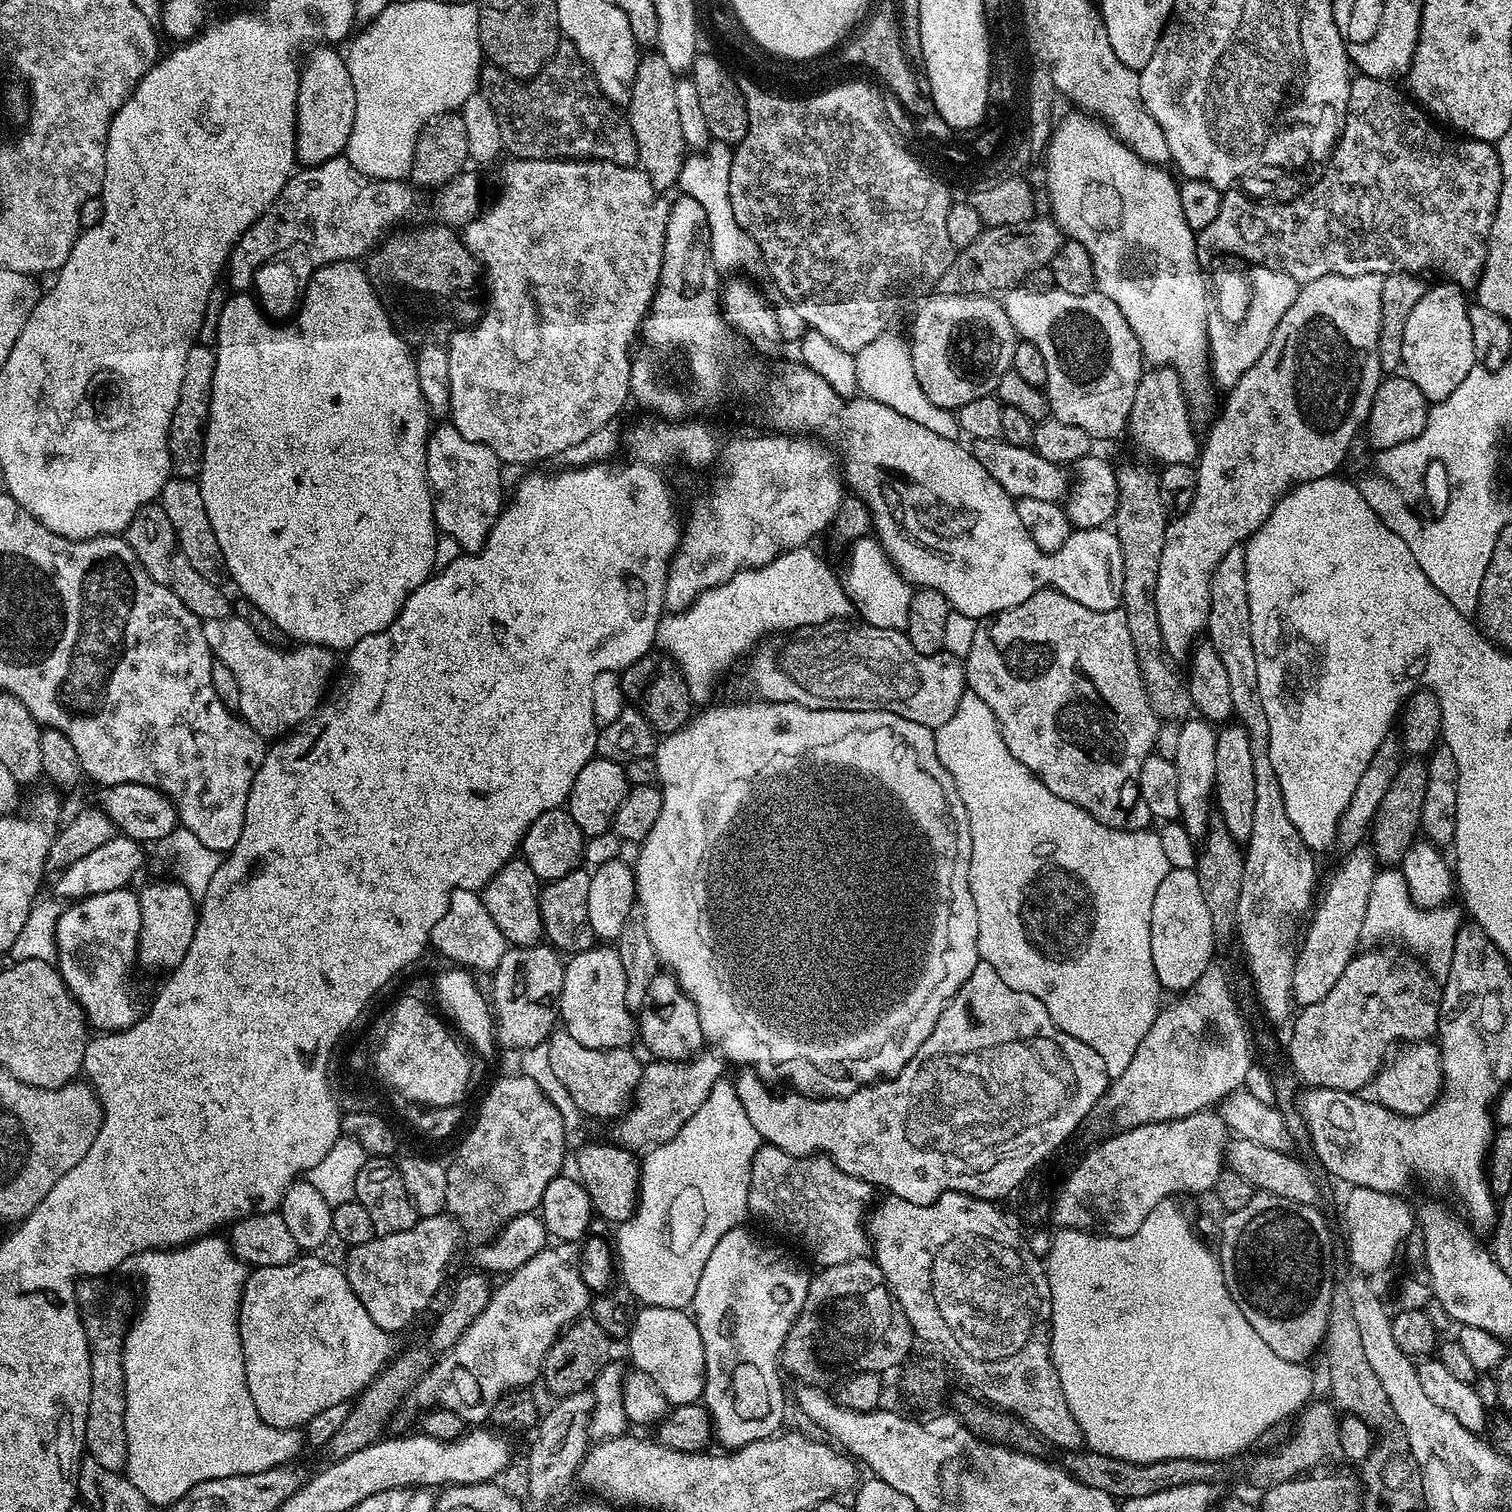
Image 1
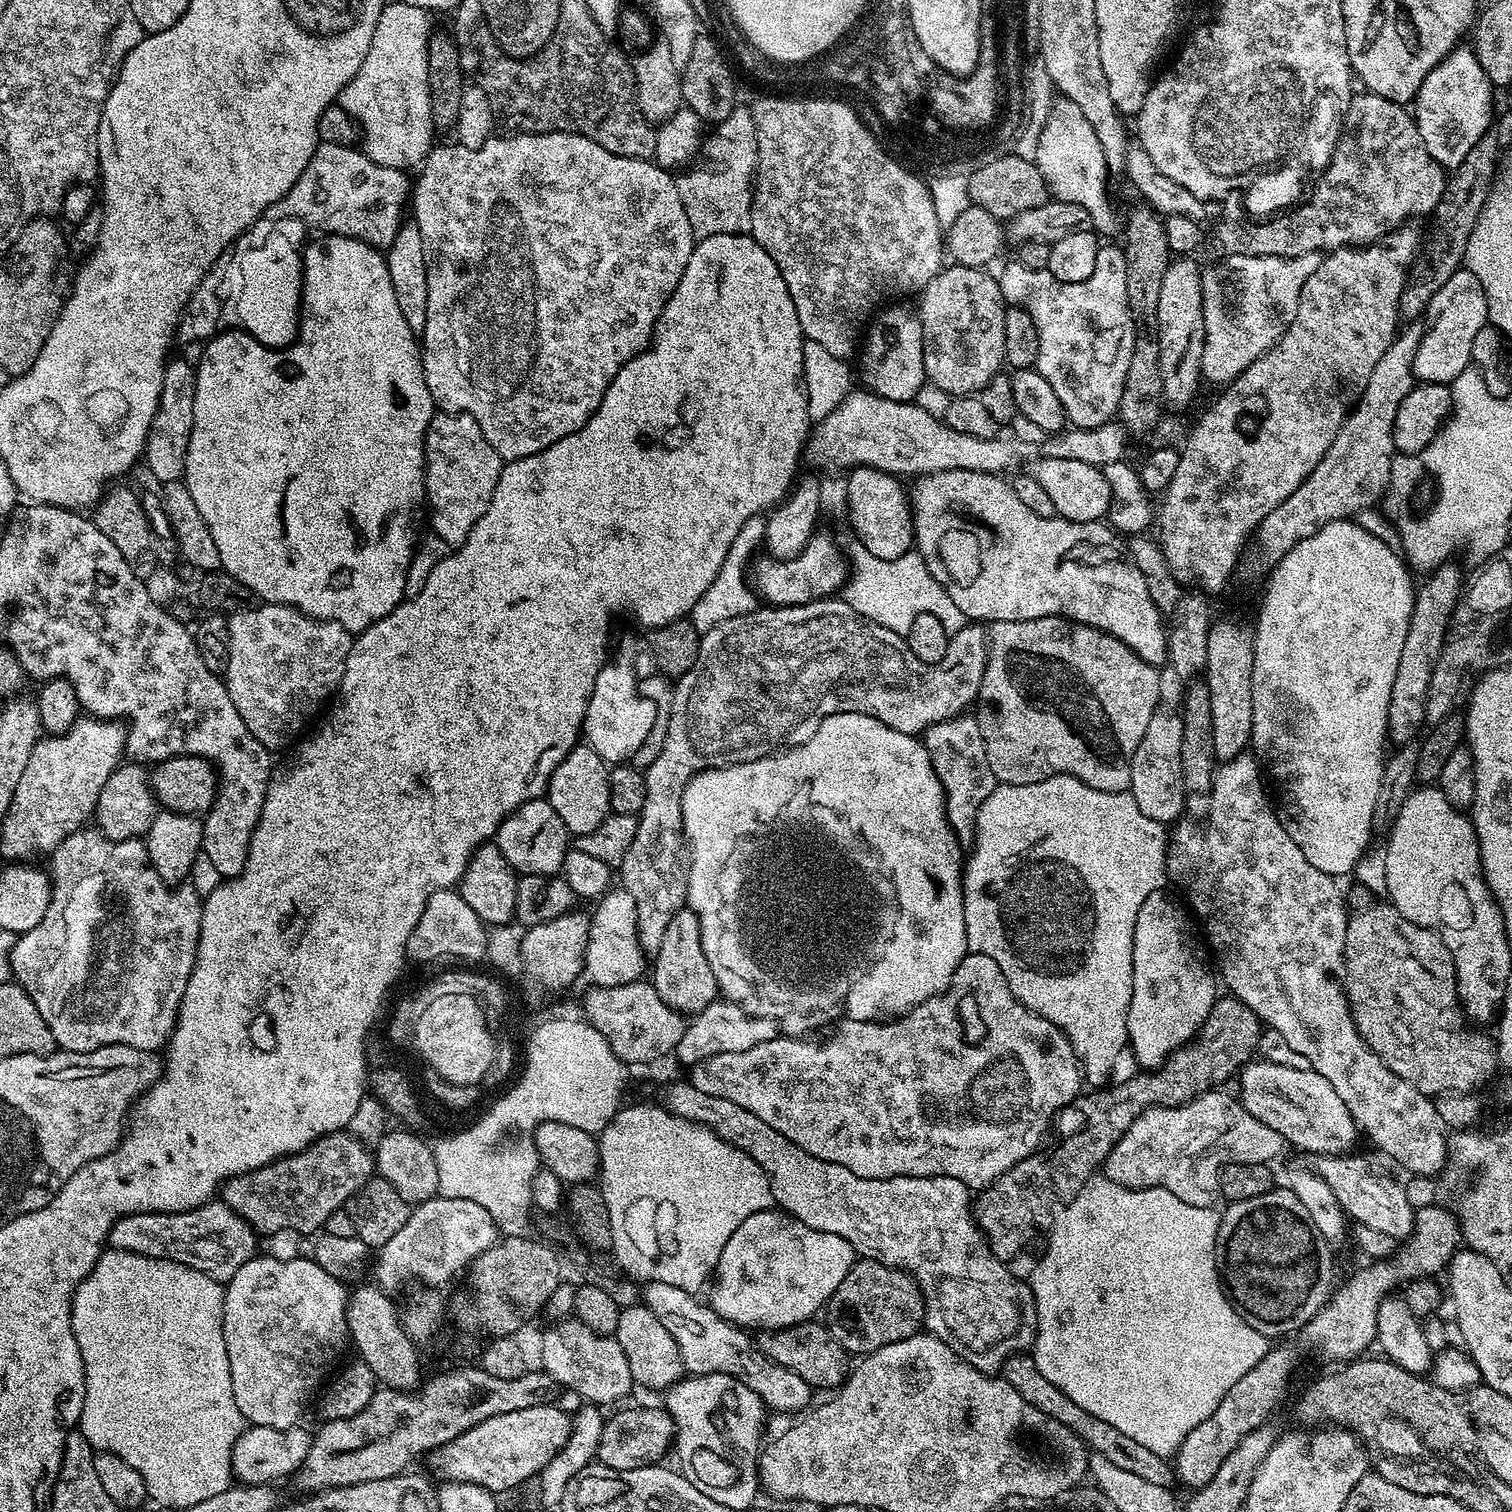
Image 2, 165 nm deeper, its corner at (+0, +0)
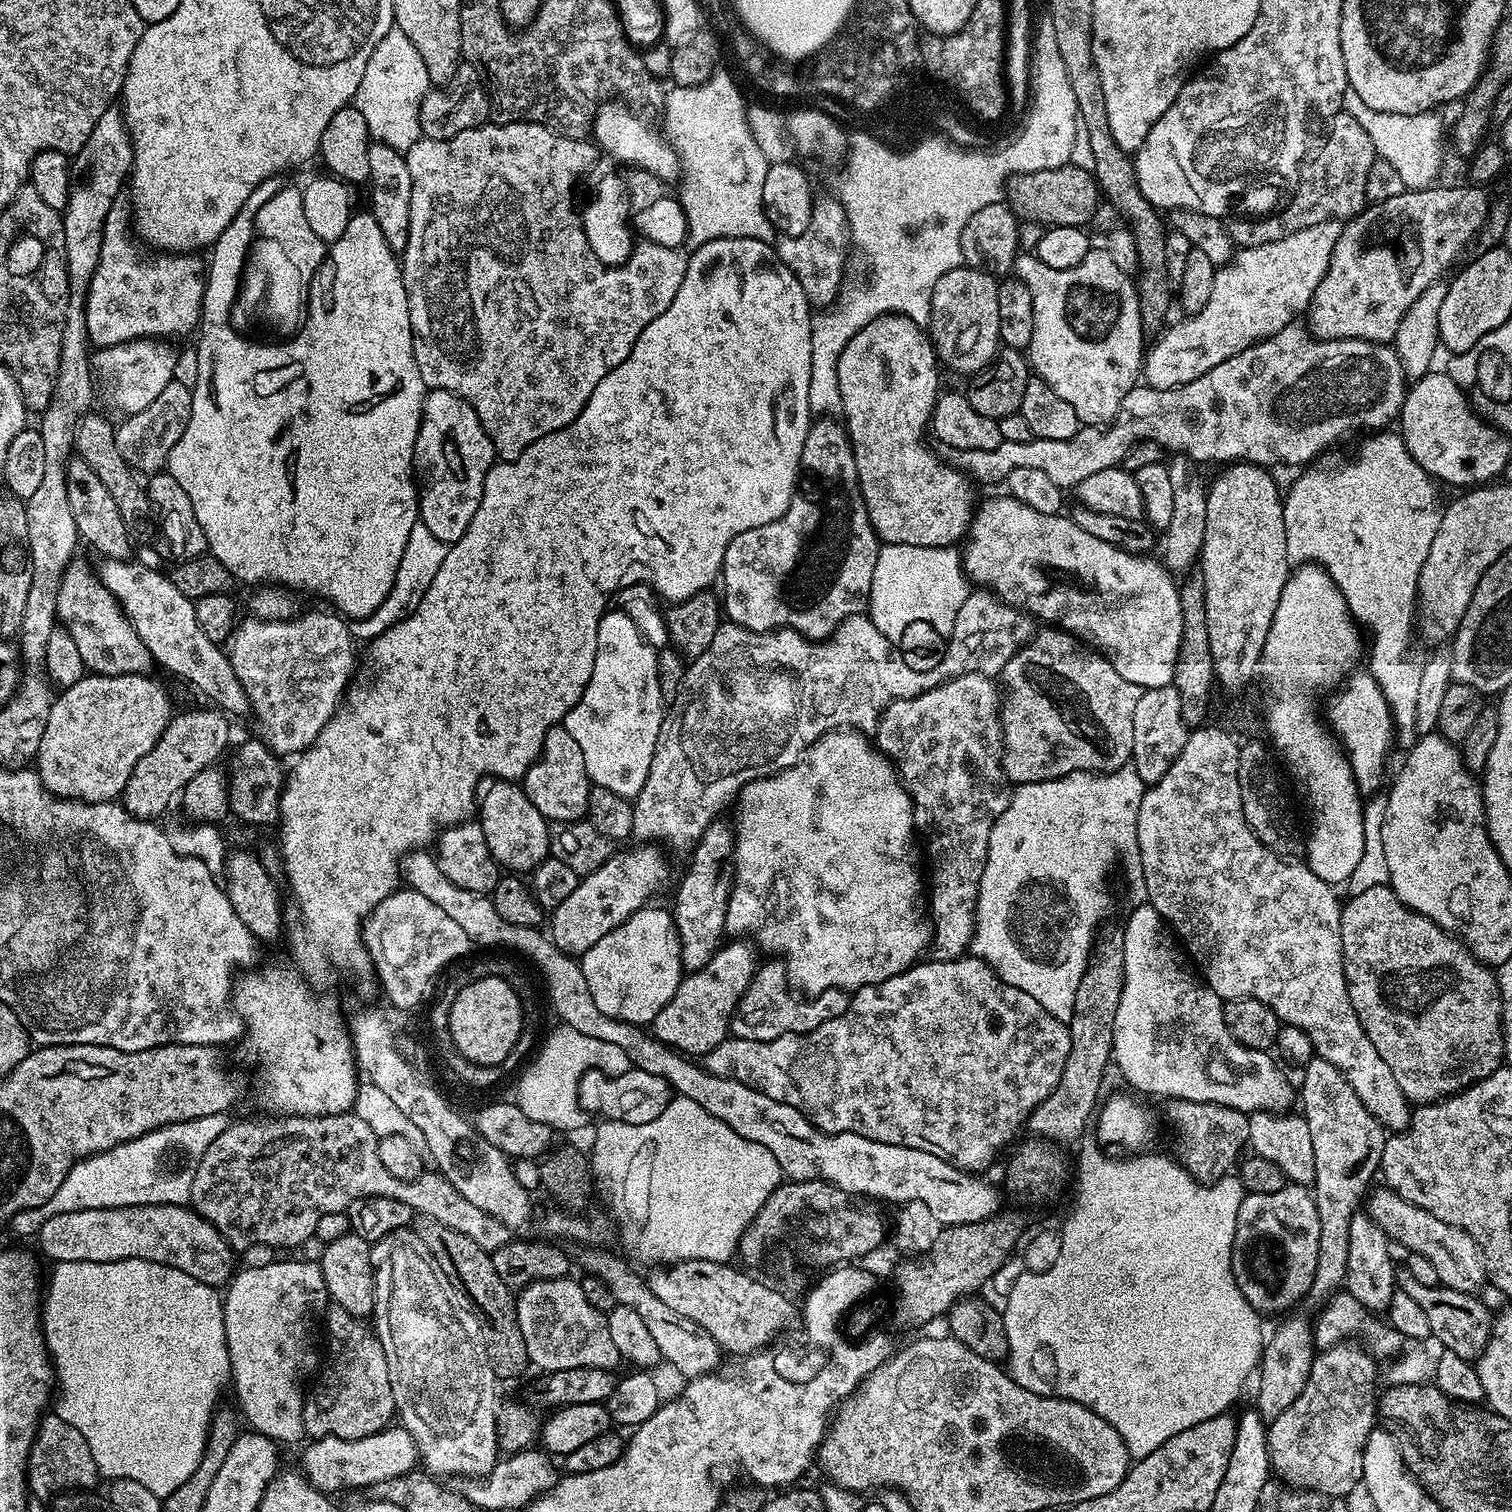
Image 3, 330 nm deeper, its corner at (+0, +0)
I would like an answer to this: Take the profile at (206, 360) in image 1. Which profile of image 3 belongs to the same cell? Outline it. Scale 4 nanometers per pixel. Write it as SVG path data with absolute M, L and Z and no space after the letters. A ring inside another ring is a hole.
M171 380L166 390L162 390L162 394L158 394L158 398L146 406L146 410L121 419L115 425L116 442L122 458L137 473L155 474L161 471L168 463L170 450L178 446L178 438L186 434L191 409L192 389L182 386L182 382Z

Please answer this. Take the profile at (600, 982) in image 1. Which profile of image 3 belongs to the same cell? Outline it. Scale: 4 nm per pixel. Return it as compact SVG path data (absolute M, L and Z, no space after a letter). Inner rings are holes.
M729 939L712 955L710 962L706 962L706 966L696 972L688 972L681 979L674 998L670 998L670 1002L652 1019L652 1036L692 1058L703 1058L707 1052L714 1050L714 1046L729 1039L732 1015L756 974L756 956L757 949L747 939Z

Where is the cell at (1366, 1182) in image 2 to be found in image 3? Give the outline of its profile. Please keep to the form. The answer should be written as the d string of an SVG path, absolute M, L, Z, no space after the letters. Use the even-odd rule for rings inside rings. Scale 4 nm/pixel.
M1380 1186L1374 1192L1367 1197L1366 1211L1372 1220L1382 1226L1389 1241L1397 1245L1400 1243L1402 1247L1409 1248L1409 1253L1434 1262L1443 1287L1473 1294L1481 1291L1479 1288L1483 1286L1484 1280L1486 1284L1490 1273L1480 1243L1473 1236L1458 1226L1450 1226L1450 1222L1442 1222L1442 1218L1430 1214L1430 1210L1414 1206L1405 1196L1400 1196L1387 1186Z

